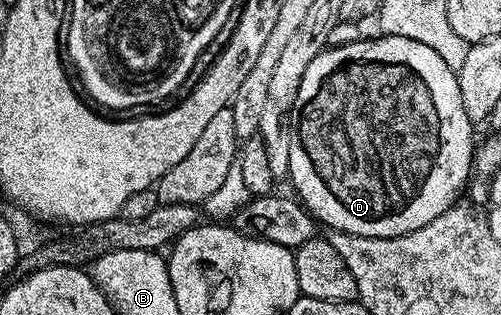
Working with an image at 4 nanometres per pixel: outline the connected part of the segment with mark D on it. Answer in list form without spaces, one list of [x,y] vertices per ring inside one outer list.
[[[381,34],[376,37],[366,37],[360,42],[352,42],[346,46],[328,47],[319,56],[315,56],[307,72],[303,72],[303,84],[299,84],[299,96],[295,96],[293,114],[289,117],[291,164],[288,181],[293,182],[294,188],[297,189],[295,194],[301,205],[322,227],[368,238],[394,238],[407,232],[415,232],[415,228],[423,228],[423,224],[431,224],[435,216],[443,216],[443,212],[450,210],[460,199],[457,197],[460,196],[465,181],[468,180],[469,174],[471,178],[474,173],[475,126],[463,108],[463,92],[459,92],[457,71],[449,67],[447,60],[443,60],[443,56],[435,52],[435,48],[427,48],[427,44],[419,44],[419,40],[407,40],[407,36]]]

